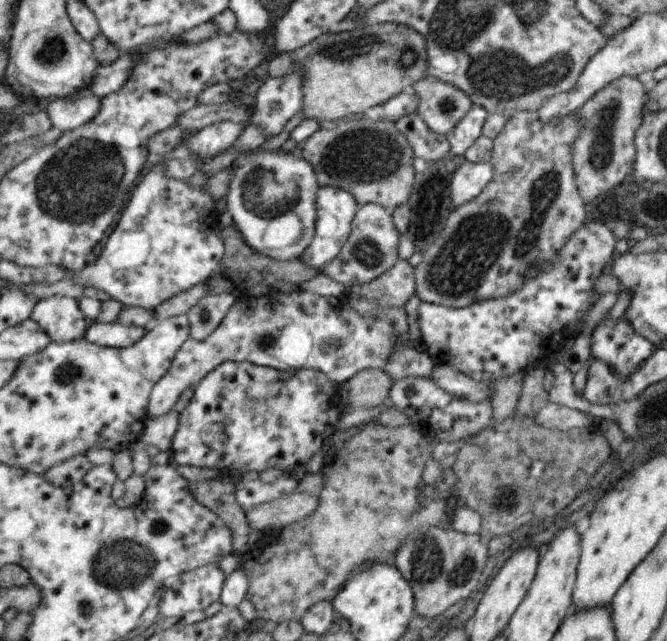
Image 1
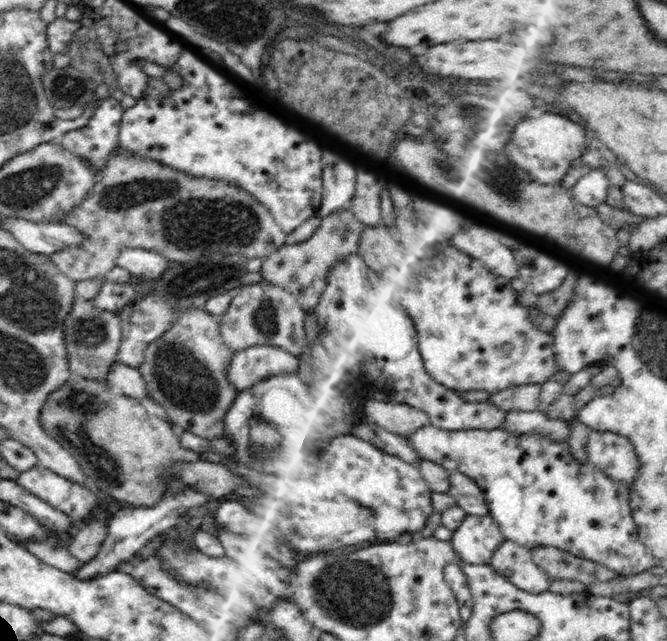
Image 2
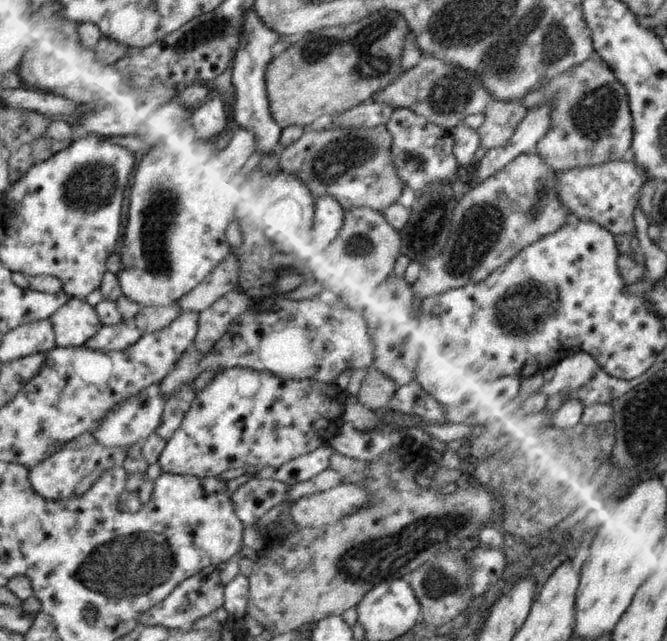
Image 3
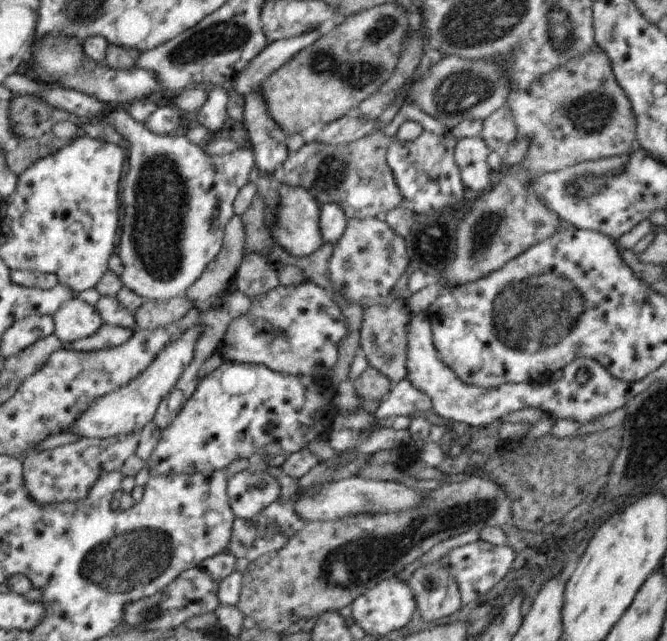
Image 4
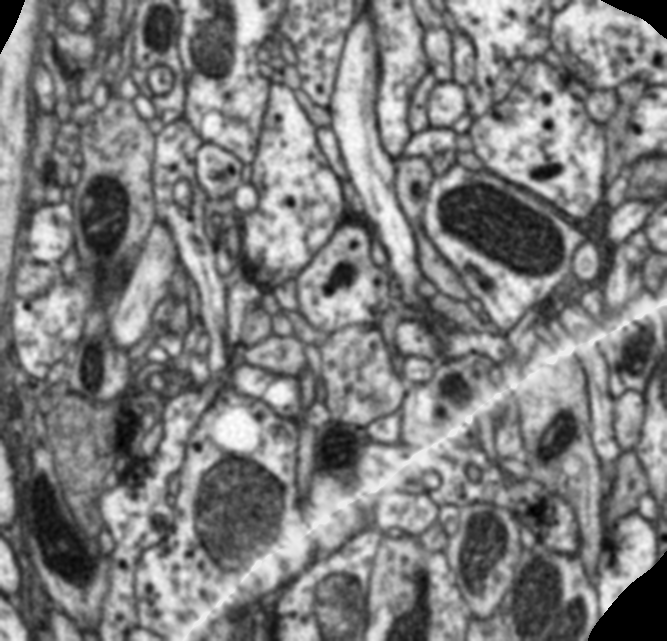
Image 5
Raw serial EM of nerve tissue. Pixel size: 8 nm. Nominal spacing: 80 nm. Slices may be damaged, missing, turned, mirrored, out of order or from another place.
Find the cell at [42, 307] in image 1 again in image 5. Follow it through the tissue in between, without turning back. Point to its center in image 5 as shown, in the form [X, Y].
[445, 104]

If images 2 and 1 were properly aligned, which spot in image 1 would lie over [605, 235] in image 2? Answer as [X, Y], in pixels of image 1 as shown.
[276, 617]

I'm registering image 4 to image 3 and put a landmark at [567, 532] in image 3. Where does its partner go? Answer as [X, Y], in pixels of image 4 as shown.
[562, 529]

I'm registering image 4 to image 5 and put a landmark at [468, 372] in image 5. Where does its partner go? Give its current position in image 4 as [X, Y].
[308, 175]

